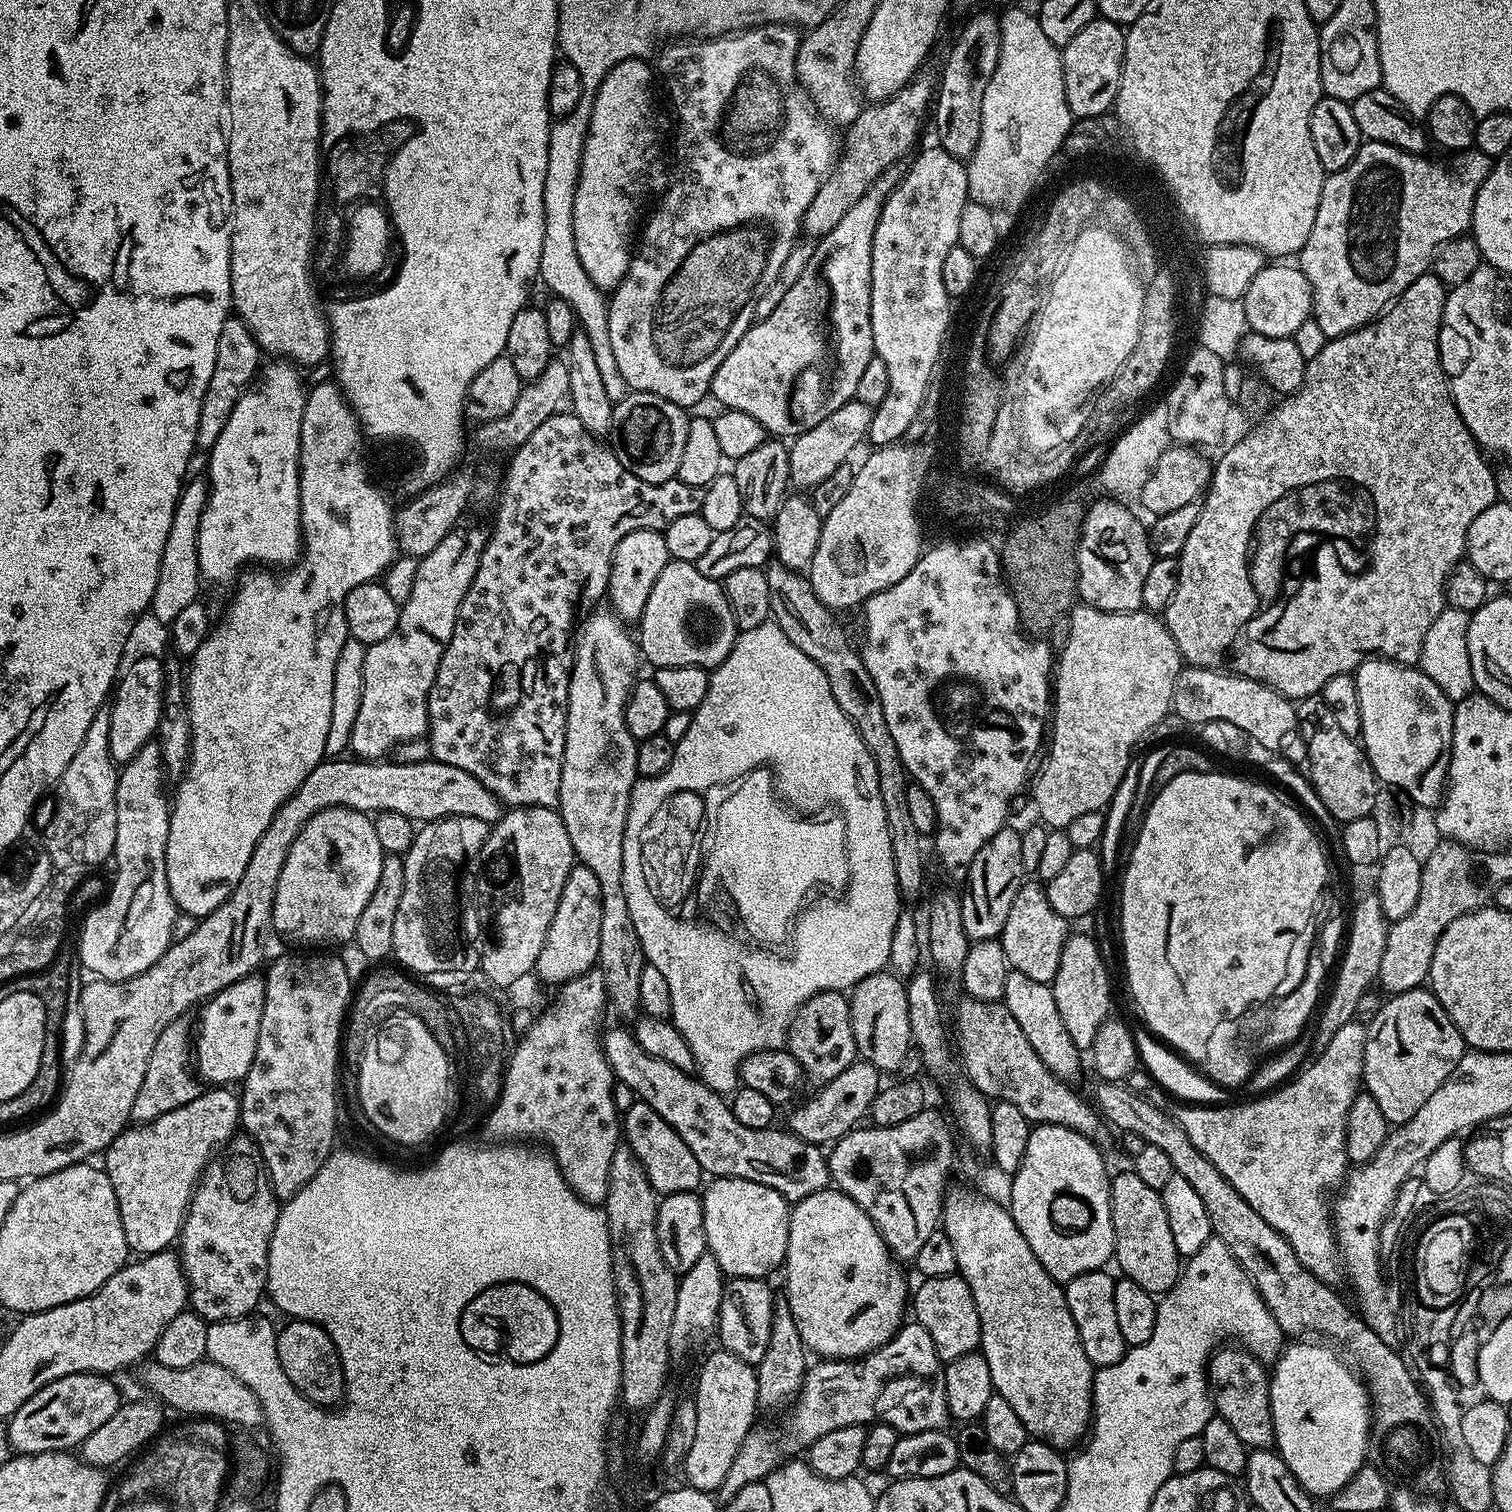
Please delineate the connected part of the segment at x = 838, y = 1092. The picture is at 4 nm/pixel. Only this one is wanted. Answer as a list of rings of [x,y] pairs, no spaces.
[[[857,1058],[849,1068],[842,1070],[842,1074],[838,1074],[838,1078],[816,1090],[816,1093],[797,1112],[789,1114],[787,1131],[802,1138],[807,1144],[821,1146],[835,1144],[846,1133],[857,1127],[863,1121],[860,1120],[863,1116],[865,1119],[869,1115],[874,1098],[882,1087],[880,1080],[882,1073],[873,1064]]]

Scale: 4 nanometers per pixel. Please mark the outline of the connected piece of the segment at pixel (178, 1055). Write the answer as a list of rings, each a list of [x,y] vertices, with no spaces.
[[[181,1018],[170,1022],[170,1026],[162,1030],[158,1042],[154,1042],[150,1066],[146,1066],[146,1078],[142,1078],[138,1098],[134,1098],[132,1120],[135,1123],[145,1124],[162,1114],[170,1114],[170,1110],[178,1110],[178,1106],[186,1106],[186,1102],[194,1102],[194,1098],[200,1096],[202,1084],[194,1071],[194,1028],[186,1021]]]

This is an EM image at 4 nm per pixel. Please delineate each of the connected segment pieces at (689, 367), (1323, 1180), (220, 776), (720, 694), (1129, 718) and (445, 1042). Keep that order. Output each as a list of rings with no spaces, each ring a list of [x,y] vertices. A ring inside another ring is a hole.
[[[758,24],[755,28],[729,32],[726,36],[684,38],[679,42],[668,42],[659,49],[658,72],[659,75],[660,72],[664,75],[668,96],[676,111],[676,177],[665,190],[660,205],[653,210],[648,225],[645,228],[643,225],[628,272],[607,301],[611,349],[614,350],[615,361],[631,391],[658,394],[658,398],[666,398],[666,402],[674,402],[685,410],[692,410],[703,396],[707,397],[718,366],[722,366],[726,354],[730,354],[730,350],[738,346],[742,334],[746,334],[746,330],[752,327],[762,294],[766,294],[766,290],[774,286],[782,265],[786,258],[790,258],[790,250],[801,239],[806,210],[814,202],[818,186],[822,186],[838,159],[838,140],[832,137],[833,129],[821,116],[816,103],[796,77],[796,55],[800,50],[801,39],[801,33],[791,24]]]
[[[1360,1022],[1342,1026],[1312,1065],[1309,1063],[1291,1082],[1259,1098],[1252,1098],[1256,1100],[1249,1104],[1236,1104],[1233,1108],[1180,1106],[1174,1112],[1178,1126],[1186,1130],[1186,1138],[1190,1138],[1196,1149],[1214,1162],[1218,1174],[1222,1174],[1222,1178],[1226,1178],[1226,1182],[1230,1182],[1230,1186],[1234,1186],[1234,1190],[1238,1190],[1238,1194],[1242,1194],[1242,1198],[1254,1206],[1254,1210],[1262,1214],[1278,1234],[1287,1236],[1294,1254],[1298,1254],[1298,1262],[1306,1266],[1306,1270],[1330,1285],[1335,1285],[1336,1279],[1342,1276],[1342,1261],[1336,1247],[1337,1233],[1330,1215],[1328,1192],[1335,1193],[1341,1187],[1350,1168],[1346,1154],[1346,1118],[1350,1102],[1354,1102],[1356,1093],[1362,1088],[1367,1033],[1367,1027]]]
[[[335,382],[312,384],[307,389],[306,395],[308,401],[302,414],[300,439],[300,528],[304,531],[302,558],[283,574],[273,574],[268,570],[249,571],[239,581],[240,589],[233,594],[232,601],[228,604],[224,624],[217,623],[211,629],[197,652],[190,657],[190,667],[186,672],[188,723],[192,726],[192,753],[184,775],[179,777],[177,784],[180,785],[176,788],[176,800],[174,796],[170,804],[166,838],[166,878],[172,901],[176,903],[177,909],[183,915],[193,918],[209,916],[218,905],[228,900],[228,896],[238,886],[246,870],[246,862],[250,862],[250,854],[254,854],[258,838],[266,834],[266,826],[270,826],[276,811],[295,794],[298,786],[302,786],[302,782],[306,782],[310,770],[317,768],[325,759],[326,734],[330,734],[330,710],[334,710],[334,666],[338,666],[338,651],[328,652],[328,636],[332,640],[337,639],[336,641],[348,636],[348,628],[344,624],[344,595],[354,590],[354,586],[371,584],[377,578],[383,577],[398,559],[394,508],[388,505],[387,498],[372,485],[372,480],[368,477],[368,468],[363,464],[366,436],[359,420],[356,419],[356,413],[352,411],[351,404],[344,397],[340,385]]]
[[[775,622],[754,626],[754,630],[746,630],[737,635],[736,645],[730,650],[730,654],[717,668],[711,669],[706,698],[702,698],[702,706],[698,706],[692,713],[690,730],[686,730],[686,738],[682,738],[675,746],[674,770],[684,770],[684,772],[688,770],[688,791],[703,794],[707,784],[714,784],[715,781],[721,780],[723,777],[744,772],[744,769],[749,768],[749,765],[768,760],[768,764],[776,764],[776,772],[780,772],[780,780],[784,780],[784,784],[788,784],[788,792],[792,792],[792,800],[800,800],[800,792],[827,792],[831,796],[837,796],[837,800],[844,804],[844,812],[848,812],[848,816],[852,816],[852,839],[855,841],[852,843],[853,881],[851,896],[844,906],[831,904],[825,908],[816,908],[815,911],[811,912],[811,915],[807,916],[807,919],[804,919],[799,928],[796,957],[790,961],[788,967],[779,960],[768,960],[766,955],[750,954],[748,956],[742,951],[741,947],[737,947],[736,944],[724,939],[724,936],[720,936],[720,932],[709,932],[706,928],[696,928],[694,926],[695,919],[679,920],[678,917],[671,916],[673,913],[657,901],[655,895],[651,892],[651,885],[645,872],[638,872],[638,870],[628,870],[626,872],[628,889],[624,893],[626,894],[626,906],[630,910],[630,918],[634,922],[634,934],[638,934],[638,942],[644,951],[645,961],[658,966],[659,972],[666,977],[666,982],[670,985],[670,1002],[672,1003],[670,1019],[682,1034],[682,1038],[686,1038],[686,1042],[694,1054],[699,1079],[703,1080],[704,1084],[710,1086],[715,1092],[731,1094],[736,1091],[740,1084],[740,1064],[746,1057],[755,1052],[775,1052],[787,1045],[788,1027],[792,1025],[792,1019],[796,1017],[797,1010],[811,996],[819,992],[851,990],[856,987],[858,982],[862,982],[862,978],[866,978],[875,972],[883,972],[889,967],[890,938],[894,938],[894,926],[898,922],[902,911],[902,897],[894,874],[890,826],[886,826],[886,806],[882,802],[882,790],[878,786],[878,774],[880,773],[878,766],[874,766],[874,758],[870,754],[870,750],[866,750],[866,742],[862,742],[862,734],[858,734],[854,722],[850,722],[850,718],[846,718],[846,714],[842,714],[842,706],[838,706],[838,702],[834,702],[834,694],[830,690],[830,682],[826,678],[826,674],[822,674],[822,666],[818,666],[818,662],[814,662],[814,658],[806,658],[806,654],[802,654],[802,650],[798,650],[798,646],[794,646],[794,642],[790,642],[790,638],[786,638],[786,634]]]
[[[1081,603],[1073,607],[1067,617],[1068,641],[1064,644],[1064,649],[1058,652],[1058,663],[1054,668],[1054,711],[1050,716],[1050,740],[1052,745],[1048,748],[1048,761],[1044,764],[1044,769],[1040,772],[1040,777],[1036,781],[1033,779],[1032,800],[1036,803],[1036,812],[1041,821],[1049,829],[1067,830],[1070,822],[1074,818],[1079,818],[1082,814],[1090,812],[1104,812],[1107,804],[1116,796],[1116,791],[1120,788],[1120,783],[1124,780],[1124,775],[1128,772],[1128,763],[1132,760],[1132,751],[1136,748],[1136,743],[1151,730],[1155,724],[1160,724],[1164,720],[1164,715],[1169,715],[1172,707],[1172,695],[1176,679],[1182,667],[1182,657],[1170,630],[1164,625],[1163,619],[1159,615],[1147,610],[1138,612],[1103,612],[1100,608],[1094,608],[1090,604]]]
[[[369,971],[355,989],[342,1029],[342,1056],[345,1061],[349,1060],[352,1066],[359,1065],[364,1051],[368,1049],[376,1033],[394,1016],[417,1016],[432,1031],[434,1038],[438,1038],[443,1048],[450,1046],[450,1022],[453,1017],[450,1015],[449,1005],[441,997],[440,1001],[430,989],[423,988],[416,981],[419,979],[400,972]]]

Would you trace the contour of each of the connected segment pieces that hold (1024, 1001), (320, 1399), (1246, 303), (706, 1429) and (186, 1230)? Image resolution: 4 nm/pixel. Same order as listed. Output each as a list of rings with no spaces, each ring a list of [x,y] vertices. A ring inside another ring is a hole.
[[[1009,971],[1002,1002],[1010,1010],[1010,1014],[1014,1014],[1014,1022],[1022,1026],[1022,1034],[1026,1034],[1030,1046],[1034,1046],[1034,1054],[1042,1058],[1042,1062],[1058,1080],[1072,1082],[1080,1072],[1082,1052],[1074,1046],[1074,1038],[1066,1034],[1066,1026],[1058,1015],[1051,987],[1042,982],[1034,982],[1034,978],[1026,978],[1026,974],[1021,972]]]
[[[289,1319],[285,1328],[276,1333],[278,1342],[278,1362],[282,1362],[282,1370],[286,1370],[286,1378],[308,1400],[321,1406],[336,1406],[343,1401],[344,1371],[338,1350],[330,1338],[330,1334],[319,1324],[308,1320]]]
[[[1268,262],[1265,263],[1262,270],[1258,270],[1258,274],[1254,274],[1254,280],[1250,282],[1250,286],[1246,290],[1246,294],[1242,297],[1242,307],[1245,312],[1245,322],[1247,327],[1251,331],[1257,332],[1258,334],[1266,334],[1266,338],[1292,338],[1297,334],[1296,331],[1303,326],[1304,323],[1309,323],[1310,317],[1312,315],[1312,291],[1310,290],[1310,282],[1306,278],[1306,274],[1298,266],[1293,266],[1292,268],[1288,262]]]
[[[715,1351],[705,1358],[700,1377],[696,1380],[696,1429],[682,1461],[687,1487],[709,1494],[715,1494],[722,1486],[722,1478],[726,1478],[734,1462],[734,1454],[738,1454],[738,1446],[742,1446],[742,1438],[752,1431],[758,1417],[755,1367],[742,1362],[742,1358],[734,1354]]]
[[[240,1134],[235,1137],[234,1144],[240,1147],[240,1152],[228,1156],[225,1160],[216,1158],[209,1163],[200,1177],[200,1182],[192,1194],[192,1203],[188,1206],[188,1214],[184,1217],[184,1224],[180,1228],[178,1237],[178,1255],[180,1258],[180,1269],[184,1271],[184,1277],[188,1279],[188,1298],[191,1311],[197,1312],[204,1320],[215,1322],[217,1320],[237,1320],[243,1316],[253,1315],[257,1311],[256,1303],[266,1296],[268,1286],[268,1255],[270,1254],[270,1238],[274,1234],[274,1226],[280,1217],[281,1201],[277,1200],[268,1172],[264,1169],[264,1159],[260,1157],[260,1151],[256,1149],[256,1143],[249,1140],[247,1135]]]

